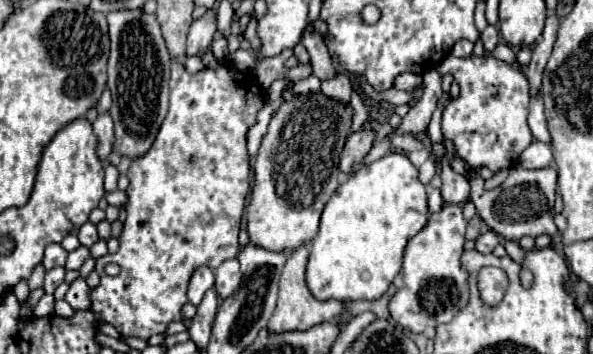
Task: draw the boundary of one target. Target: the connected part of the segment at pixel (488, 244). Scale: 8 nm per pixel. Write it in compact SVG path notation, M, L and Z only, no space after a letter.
M486 231L476 239L476 249L480 253L492 253L496 245L498 245L498 235L494 231Z

